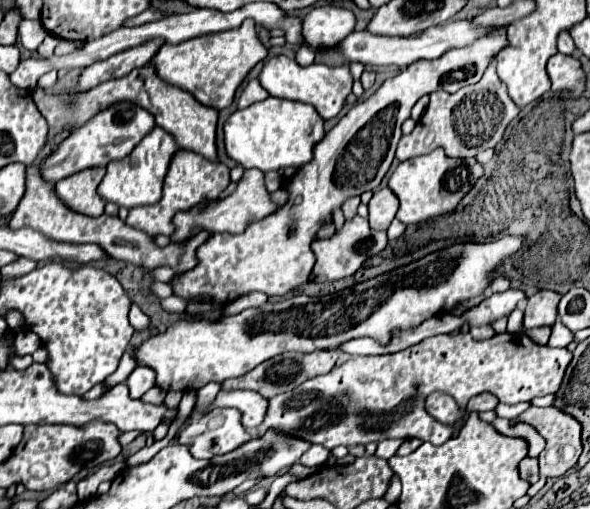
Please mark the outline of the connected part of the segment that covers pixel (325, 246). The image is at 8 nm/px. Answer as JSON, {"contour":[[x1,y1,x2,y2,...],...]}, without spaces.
{"contour":[[353,218,351,222,345,222,345,226,341,230,335,232,333,238,327,238,327,240,315,240,311,244,313,252,315,252,315,268,311,272,311,280,313,282,331,282,331,280,339,280,339,278,345,278,345,276,351,276,355,274,363,262,381,252,383,248,387,246,387,232,377,232,369,226,369,220,367,218]]}

